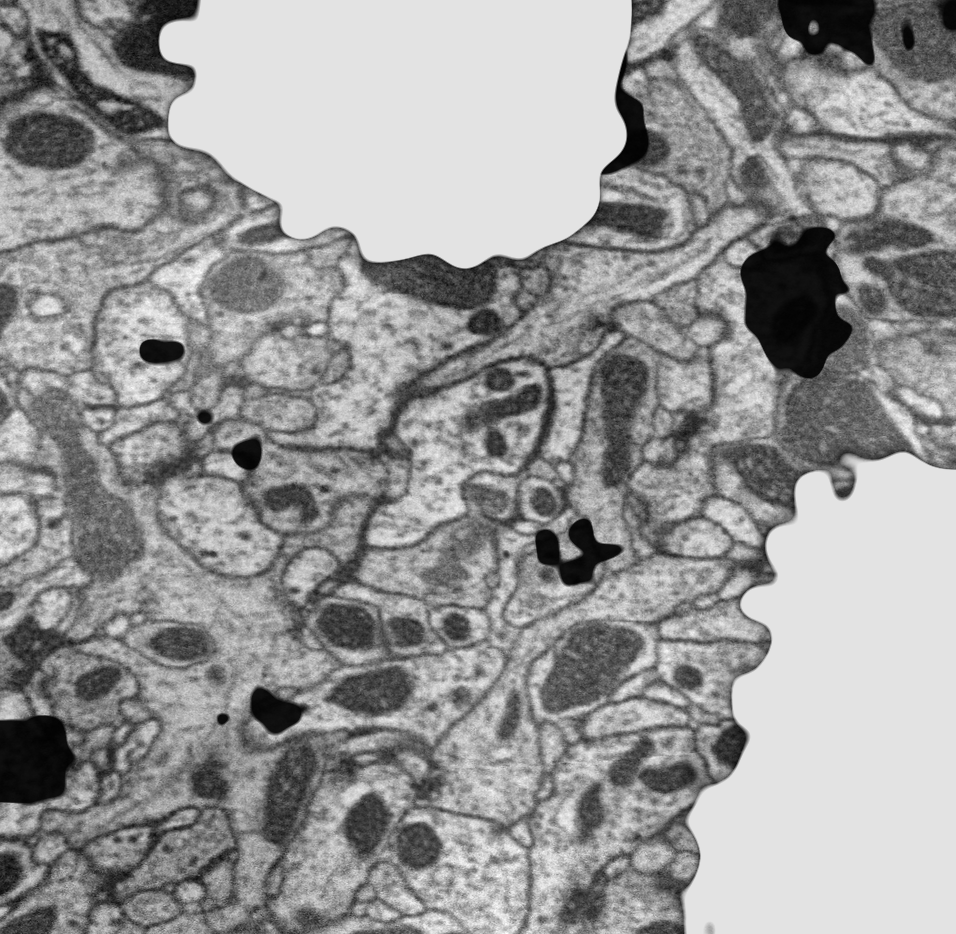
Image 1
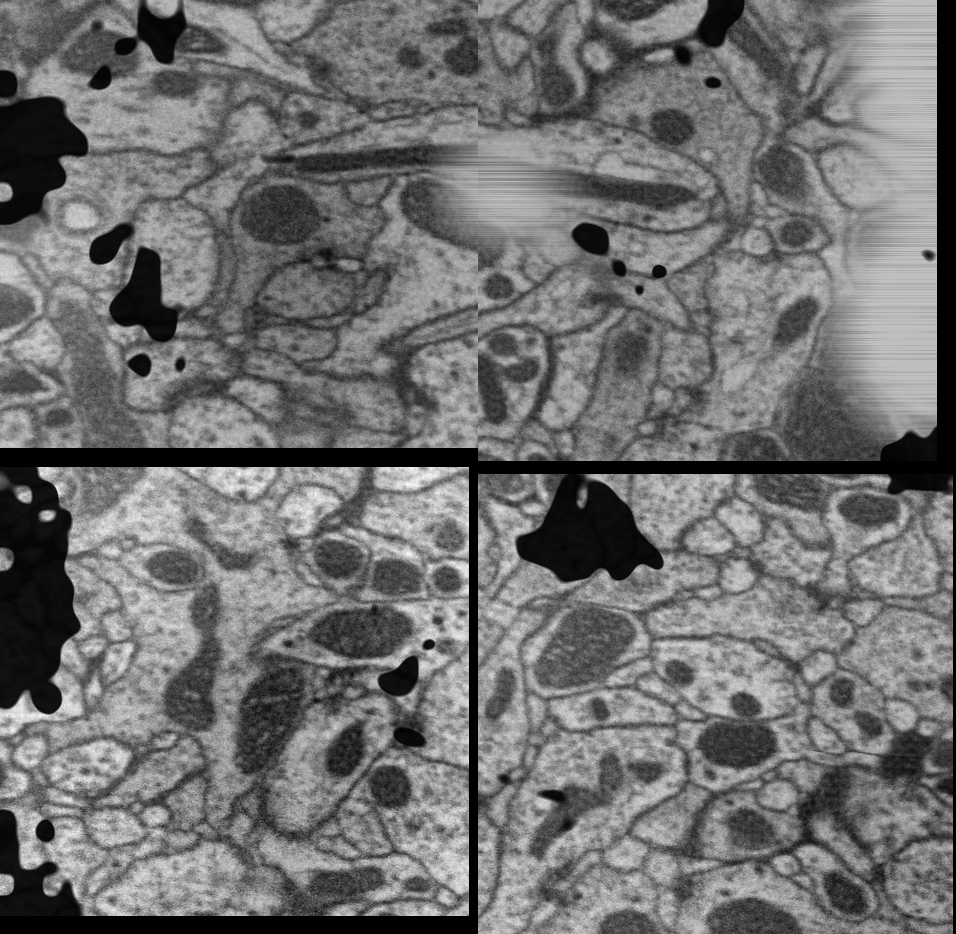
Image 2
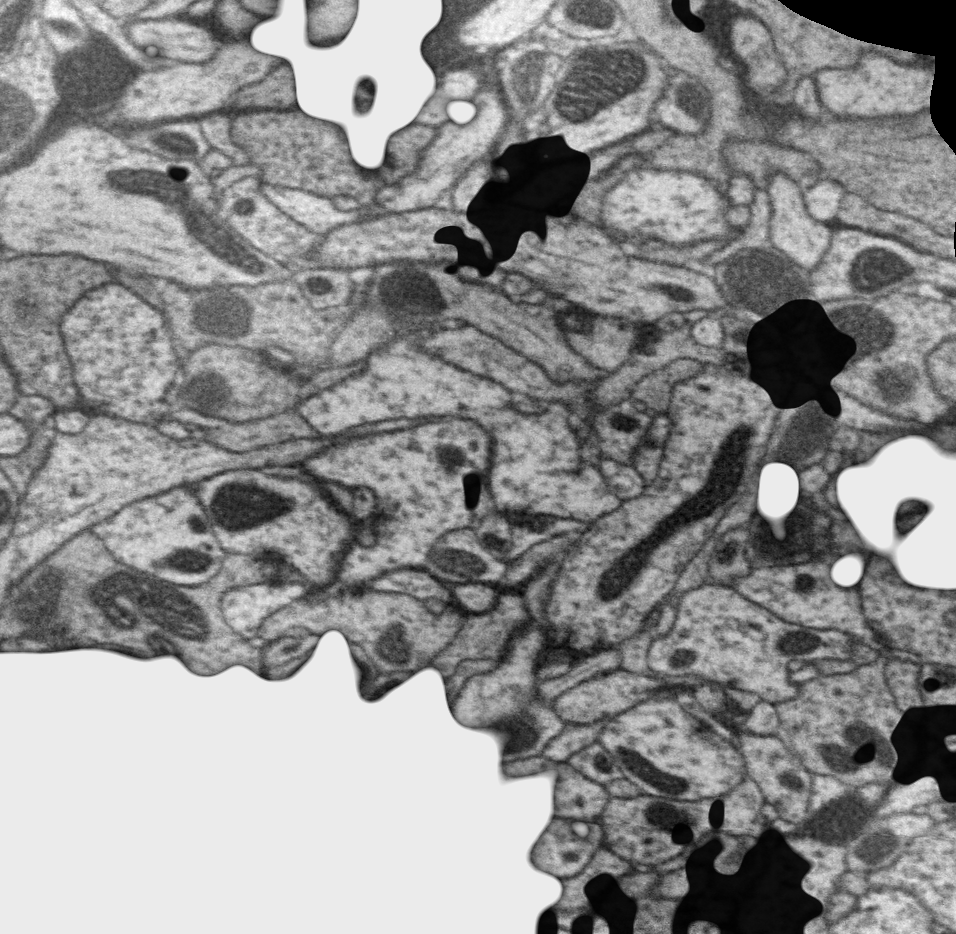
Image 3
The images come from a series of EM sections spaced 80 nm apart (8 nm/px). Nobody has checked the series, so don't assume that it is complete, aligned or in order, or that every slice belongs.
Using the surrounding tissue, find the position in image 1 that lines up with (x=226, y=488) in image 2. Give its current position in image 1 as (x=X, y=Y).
(x=227, y=561)

